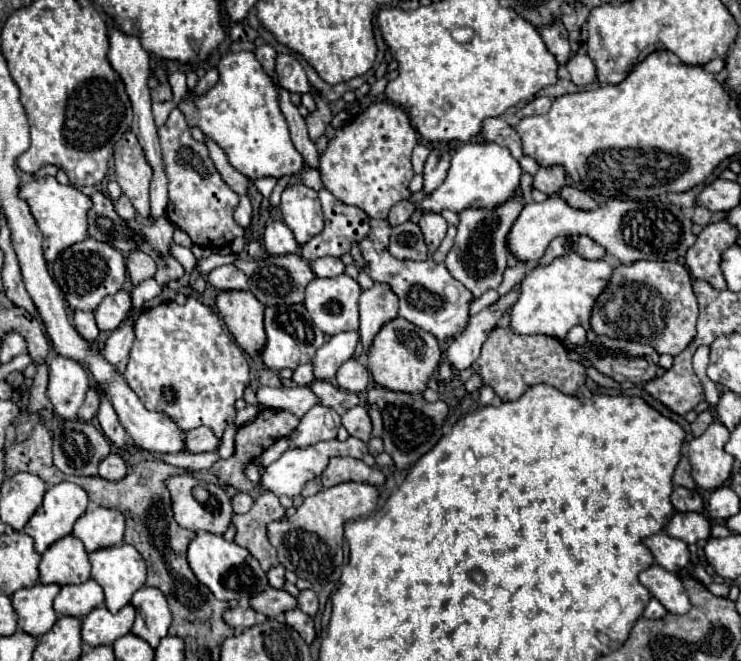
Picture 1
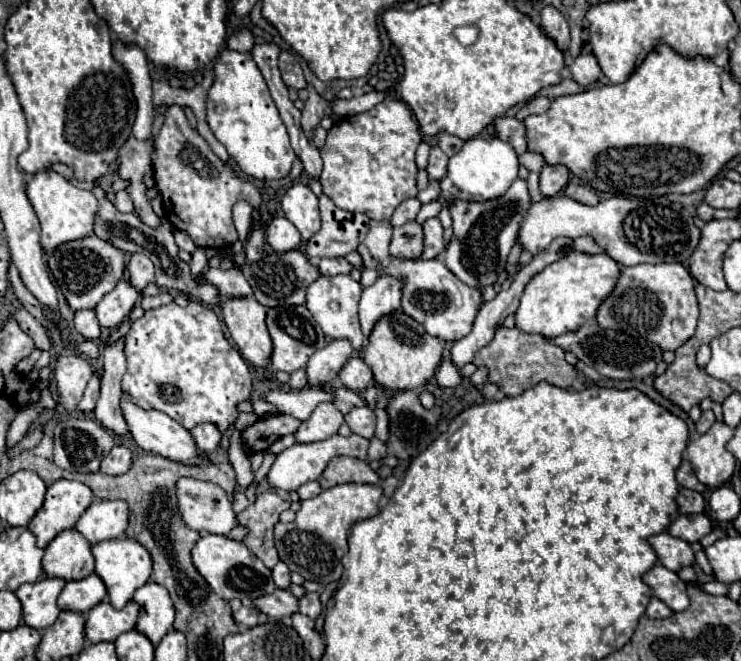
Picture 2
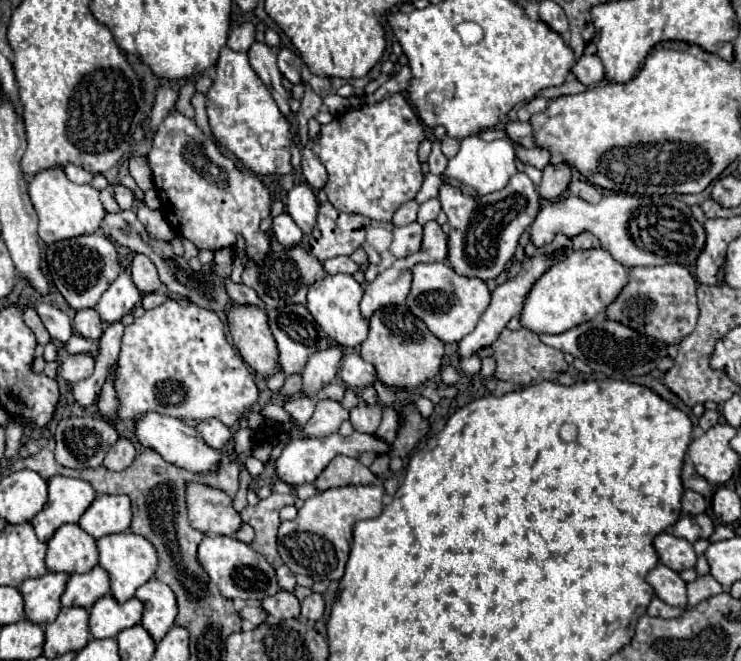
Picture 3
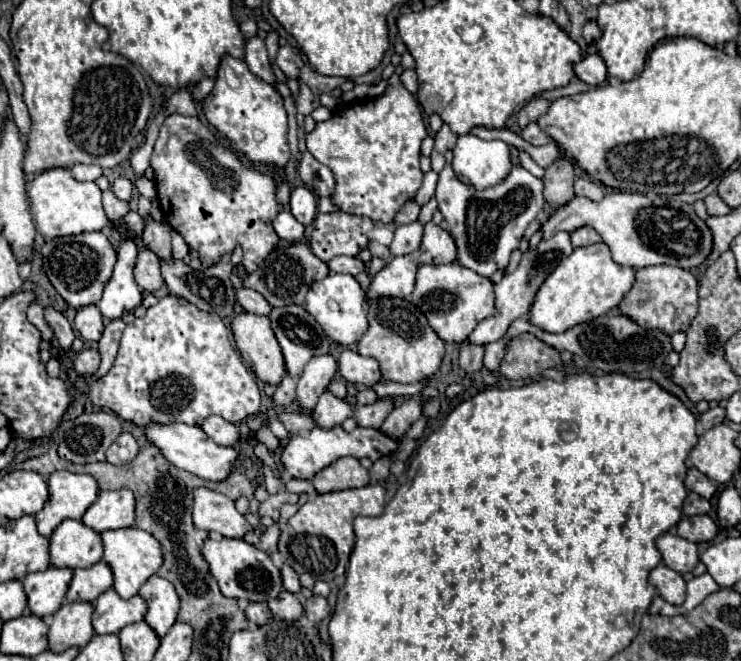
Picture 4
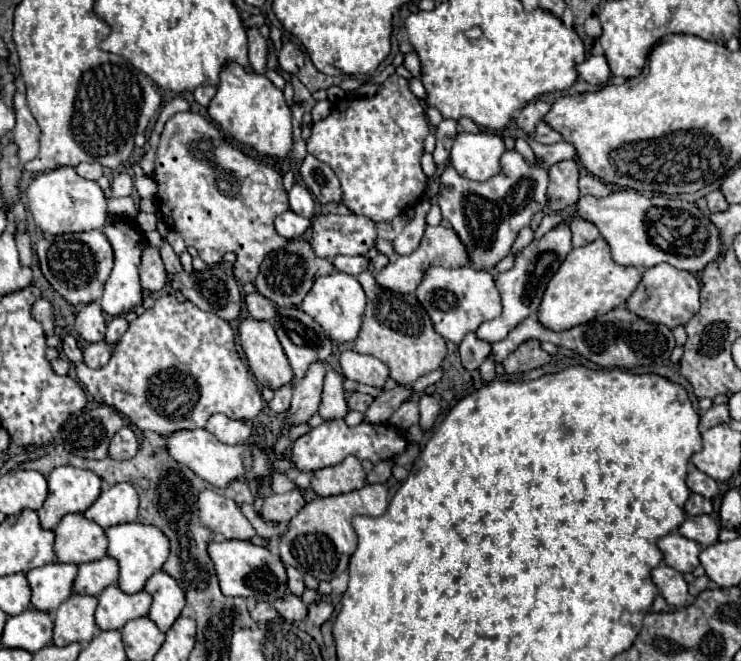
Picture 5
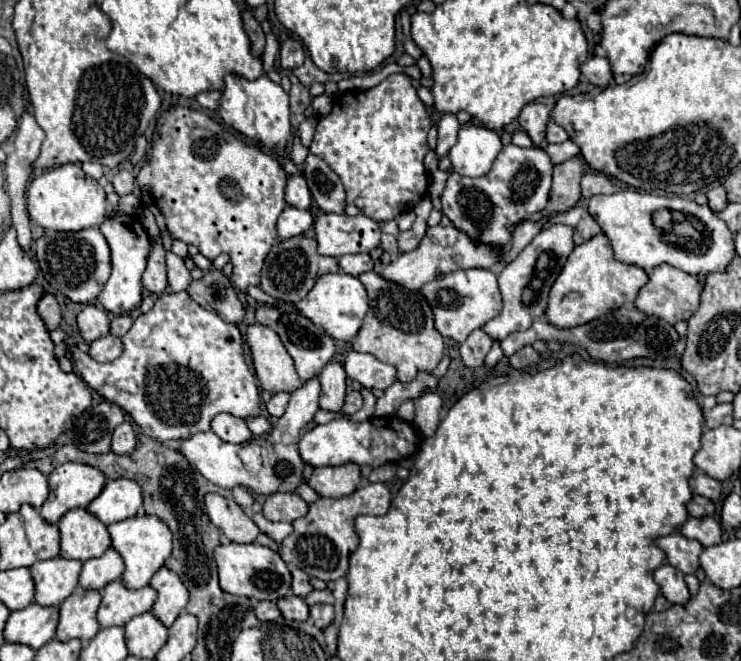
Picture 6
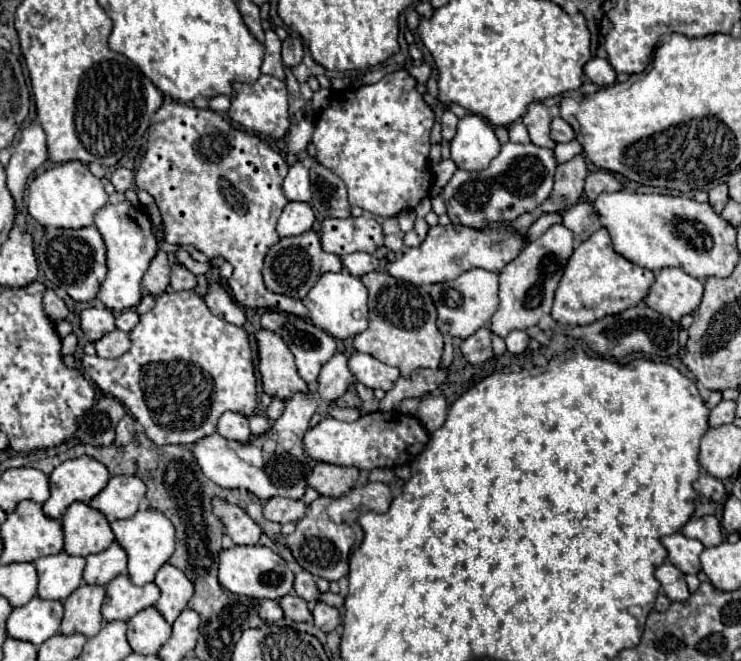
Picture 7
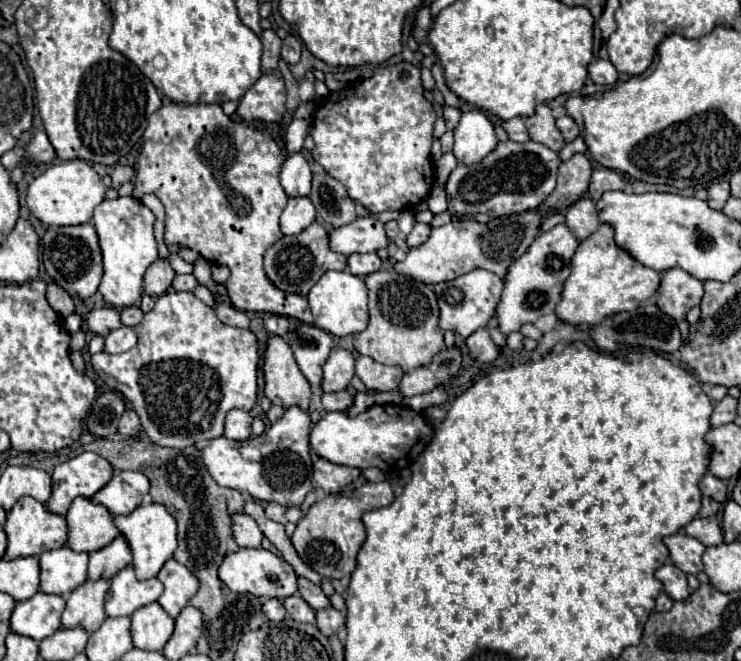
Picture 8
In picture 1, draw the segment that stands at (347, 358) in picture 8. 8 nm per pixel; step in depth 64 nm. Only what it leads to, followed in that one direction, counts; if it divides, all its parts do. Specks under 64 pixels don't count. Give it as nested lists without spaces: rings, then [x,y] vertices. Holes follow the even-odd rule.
[[[320,404],[312,406],[302,416],[298,428],[294,428],[288,436],[290,448],[306,448],[322,440],[332,440],[336,438],[340,426],[340,416],[332,408],[324,408]]]

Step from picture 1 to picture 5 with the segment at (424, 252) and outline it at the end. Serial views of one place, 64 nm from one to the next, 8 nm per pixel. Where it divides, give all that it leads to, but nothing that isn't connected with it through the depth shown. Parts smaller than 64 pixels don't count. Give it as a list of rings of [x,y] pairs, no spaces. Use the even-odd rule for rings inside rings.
[[[418,202],[416,204],[416,216],[404,226],[404,230],[394,238],[392,246],[396,254],[408,254],[414,252],[424,236],[424,228],[426,228],[426,214],[430,210],[430,202]]]

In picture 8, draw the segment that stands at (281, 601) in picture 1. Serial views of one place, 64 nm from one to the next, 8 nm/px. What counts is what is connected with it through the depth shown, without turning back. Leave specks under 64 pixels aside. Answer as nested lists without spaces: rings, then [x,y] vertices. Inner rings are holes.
[[[298,594],[288,596],[288,598],[284,600],[284,608],[286,608],[288,616],[290,616],[292,620],[296,620],[296,622],[310,622],[310,624],[314,622],[314,612],[312,612],[312,608],[310,608],[308,604],[304,604],[304,600],[300,600]]]

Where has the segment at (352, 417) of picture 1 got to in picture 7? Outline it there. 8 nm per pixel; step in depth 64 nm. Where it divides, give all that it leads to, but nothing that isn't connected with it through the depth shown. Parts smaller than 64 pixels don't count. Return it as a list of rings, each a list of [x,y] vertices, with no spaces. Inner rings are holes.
[[[416,370],[410,378],[398,378],[394,388],[386,392],[380,400],[378,410],[390,412],[396,410],[404,398],[420,398],[434,392],[446,380],[446,370]]]

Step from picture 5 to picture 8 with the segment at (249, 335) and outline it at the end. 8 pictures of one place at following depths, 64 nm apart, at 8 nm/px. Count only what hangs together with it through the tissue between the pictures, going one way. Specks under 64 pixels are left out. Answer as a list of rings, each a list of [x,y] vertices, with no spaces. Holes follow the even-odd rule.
[[[268,336],[262,370],[266,382],[264,394],[272,400],[272,404],[280,404],[282,408],[300,404],[300,408],[308,408],[310,384],[304,376],[300,376],[292,350],[280,336]]]

